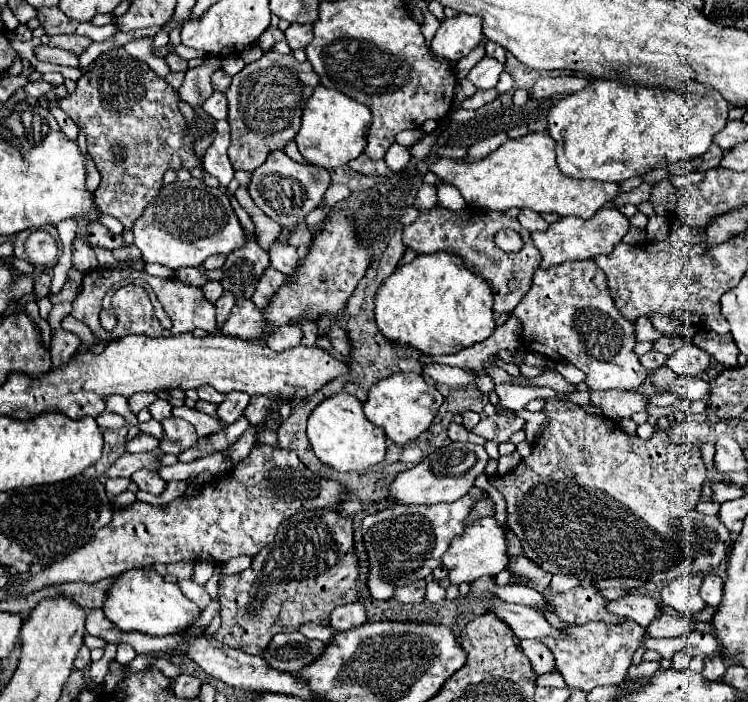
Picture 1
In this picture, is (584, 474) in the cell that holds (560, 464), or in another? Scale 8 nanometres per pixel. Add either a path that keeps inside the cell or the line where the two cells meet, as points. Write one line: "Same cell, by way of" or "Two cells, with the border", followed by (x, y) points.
Same cell, by way of (567, 466)

